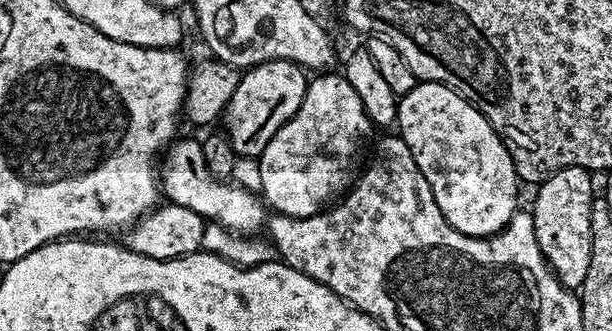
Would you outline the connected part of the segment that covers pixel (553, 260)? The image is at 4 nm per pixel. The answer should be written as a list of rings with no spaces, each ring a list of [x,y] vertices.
[[[568,166],[555,172],[536,187],[531,213],[535,224],[535,240],[549,262],[553,274],[567,289],[580,291],[587,280],[587,268],[591,265],[591,208],[595,191],[594,175],[578,166]]]

